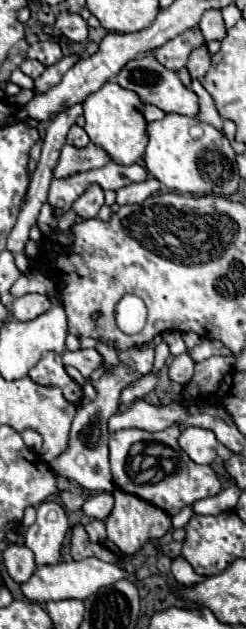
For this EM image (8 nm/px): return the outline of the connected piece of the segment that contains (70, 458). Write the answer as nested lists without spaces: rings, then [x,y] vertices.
[[[155,336],[147,350],[129,348],[129,350],[119,352],[119,358],[121,358],[123,364],[121,366],[113,366],[113,374],[105,372],[97,382],[83,378],[79,374],[79,370],[75,370],[73,366],[67,368],[67,374],[75,382],[79,382],[79,384],[91,382],[95,386],[95,390],[97,390],[97,398],[95,398],[95,402],[83,404],[77,410],[73,426],[71,426],[71,438],[69,438],[67,450],[57,460],[53,460],[49,464],[59,476],[75,480],[81,488],[91,490],[91,492],[107,492],[107,494],[111,494],[115,490],[115,484],[113,484],[111,472],[109,472],[109,450],[107,450],[107,436],[109,436],[109,432],[107,432],[107,420],[119,410],[119,392],[125,386],[129,386],[133,380],[137,380],[137,378],[141,378],[141,376],[151,372],[151,368],[153,368],[153,348],[159,342],[161,342],[161,336]]]

